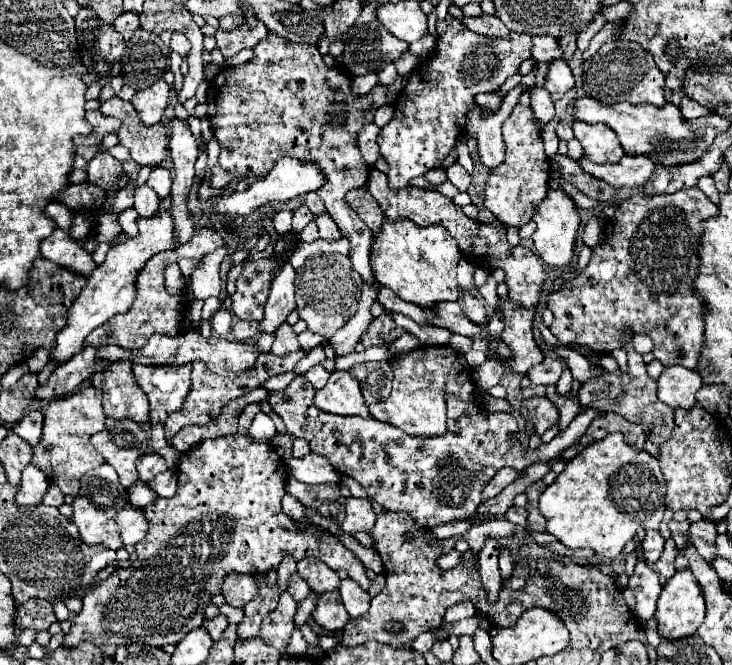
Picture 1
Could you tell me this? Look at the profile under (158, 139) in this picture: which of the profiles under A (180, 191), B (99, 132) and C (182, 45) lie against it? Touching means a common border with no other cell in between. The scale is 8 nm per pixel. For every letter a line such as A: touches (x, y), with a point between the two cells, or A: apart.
A: touches (168, 141)
B: touches (112, 117)
C: apart

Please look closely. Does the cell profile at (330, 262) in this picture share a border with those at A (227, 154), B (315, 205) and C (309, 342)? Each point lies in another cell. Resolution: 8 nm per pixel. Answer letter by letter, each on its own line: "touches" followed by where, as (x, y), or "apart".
A: touches (354, 269)
B: apart
C: touches (317, 334)

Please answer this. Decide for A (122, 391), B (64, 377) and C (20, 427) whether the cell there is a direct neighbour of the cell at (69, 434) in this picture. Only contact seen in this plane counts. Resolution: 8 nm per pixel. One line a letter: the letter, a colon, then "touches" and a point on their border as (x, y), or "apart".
A: touches (101, 399)
B: touches (65, 395)
C: touches (42, 427)

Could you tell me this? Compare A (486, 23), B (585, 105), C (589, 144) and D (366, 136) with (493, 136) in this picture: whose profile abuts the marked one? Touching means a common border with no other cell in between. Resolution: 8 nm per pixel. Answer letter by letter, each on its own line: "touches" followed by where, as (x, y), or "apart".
A: apart
B: apart
C: apart
D: apart

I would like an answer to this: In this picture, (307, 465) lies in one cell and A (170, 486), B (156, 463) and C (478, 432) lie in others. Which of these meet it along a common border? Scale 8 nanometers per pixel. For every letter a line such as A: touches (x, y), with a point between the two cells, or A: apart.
A: apart
B: apart
C: touches (328, 460)

